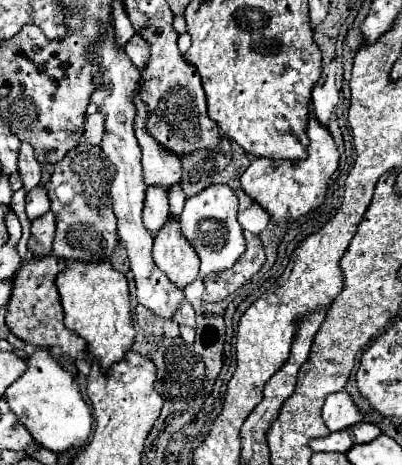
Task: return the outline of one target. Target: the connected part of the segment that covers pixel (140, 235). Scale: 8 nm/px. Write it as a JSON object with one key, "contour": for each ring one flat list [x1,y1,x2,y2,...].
{"contour":[[113,27,107,31,105,41,97,47,91,49,97,55,91,55,93,61,101,65,101,73,95,81,95,93,91,101,99,105,99,111,105,115,105,135,101,141,101,149,109,157,109,161,115,165,117,175,111,185,111,199,113,199,113,211,117,215,117,231,119,239,125,243,125,249,129,253,129,263,131,271,135,277,137,285,137,301,157,313,159,317,171,317,173,311,177,309,179,301,185,297,177,285,165,277,165,273,155,265,151,257,151,247,153,247,153,235,147,231,141,219,143,211,143,199,145,199,145,181,141,173,141,149,137,145,137,139,133,137,133,85,139,81,139,71,133,67,125,51,117,51,115,41,113,41]]}

